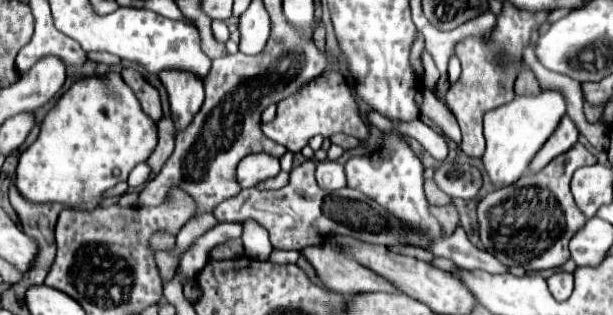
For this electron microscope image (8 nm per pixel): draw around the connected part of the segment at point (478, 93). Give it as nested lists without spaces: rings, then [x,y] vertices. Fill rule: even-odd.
[[[467,38],[465,42],[461,42],[461,46],[457,46],[457,58],[461,60],[463,72],[461,72],[461,78],[455,84],[451,84],[447,92],[447,104],[455,114],[463,134],[461,150],[473,158],[481,158],[481,154],[485,152],[483,114],[515,98],[513,82],[515,82],[517,70],[513,70],[513,66],[505,66],[505,70],[497,70],[497,66],[493,66],[491,62],[493,60],[491,52],[493,52],[493,46],[485,46],[485,42],[477,42],[477,38]]]

